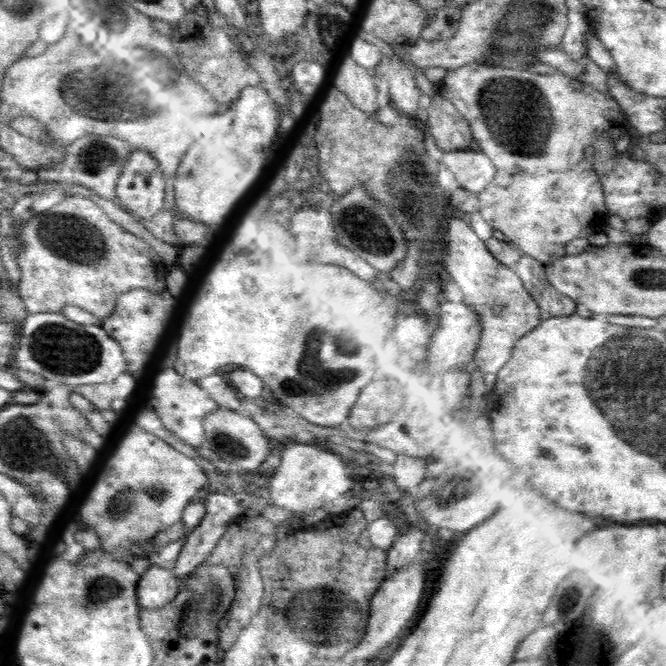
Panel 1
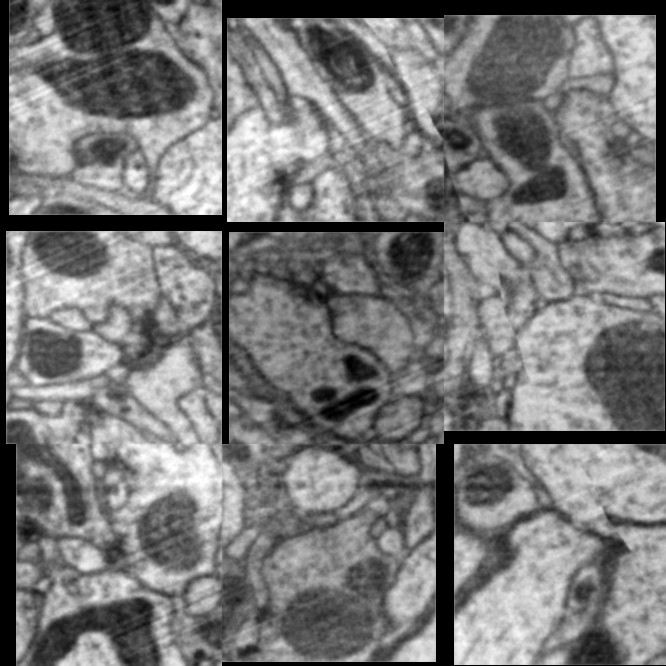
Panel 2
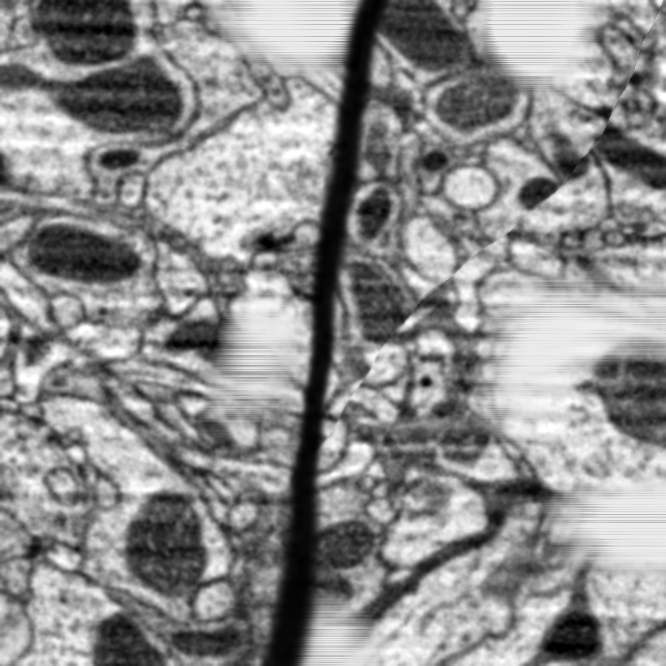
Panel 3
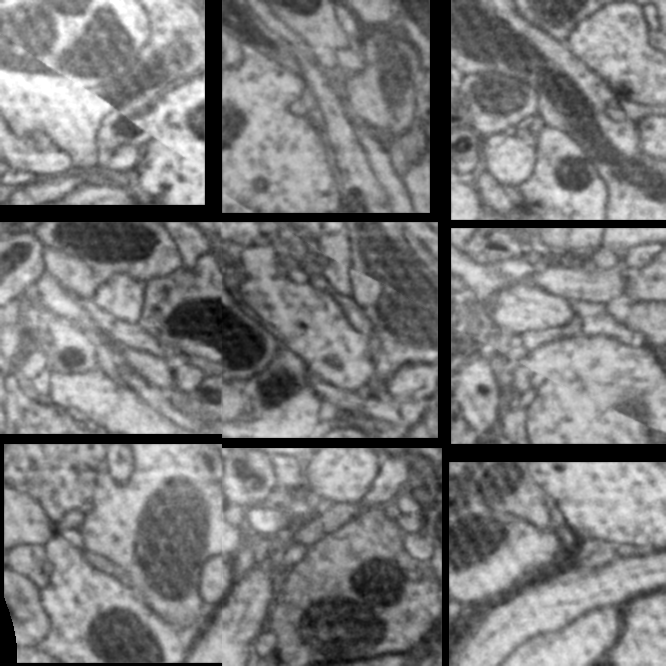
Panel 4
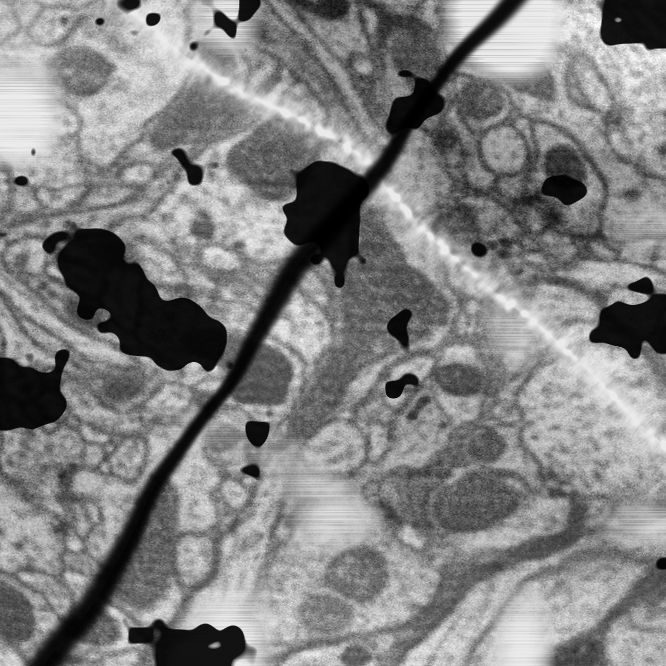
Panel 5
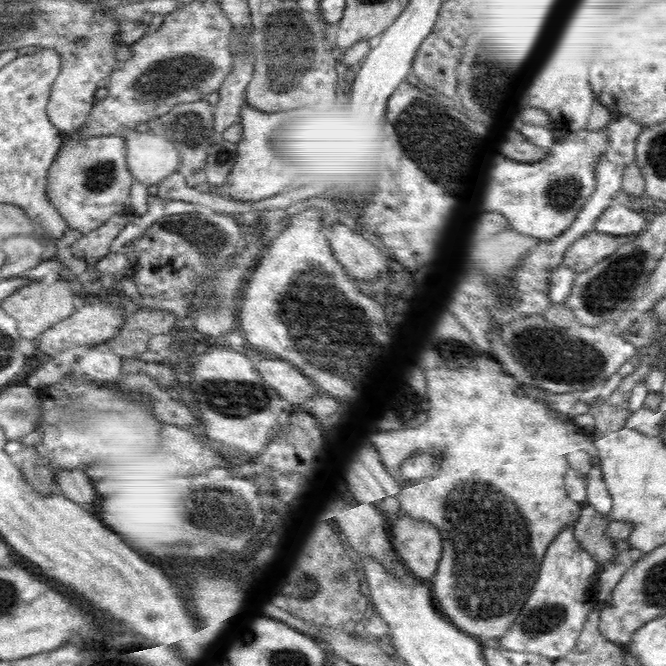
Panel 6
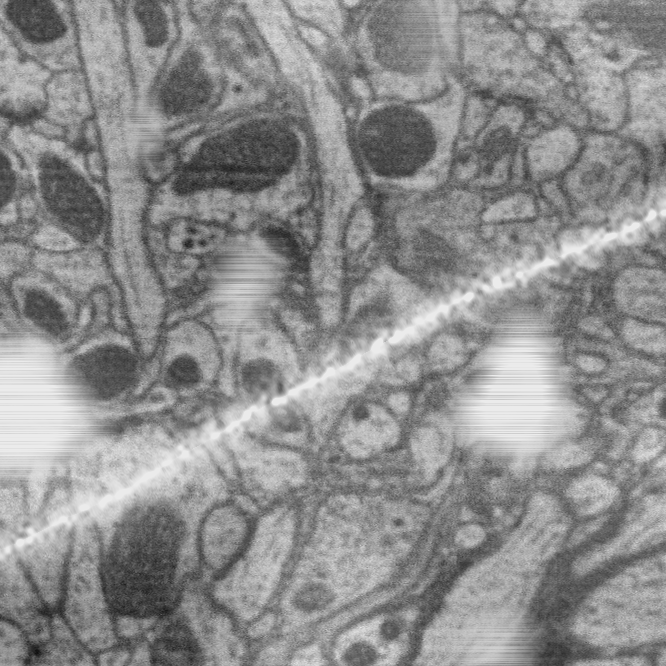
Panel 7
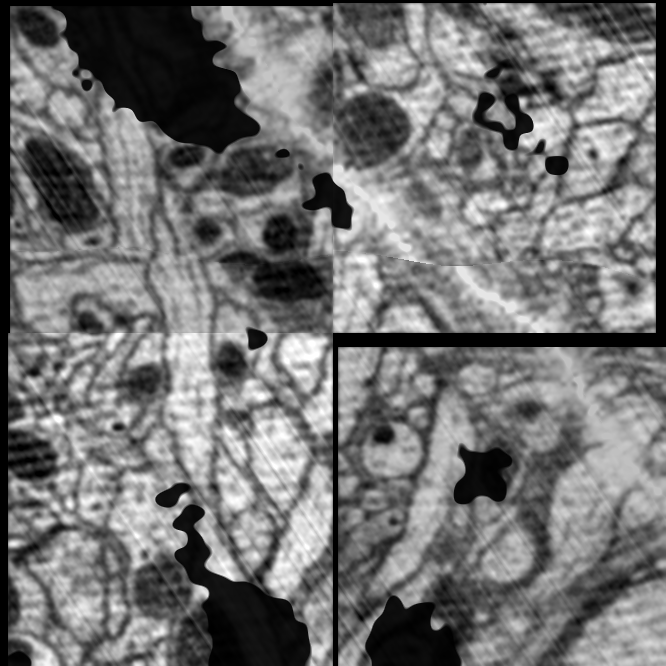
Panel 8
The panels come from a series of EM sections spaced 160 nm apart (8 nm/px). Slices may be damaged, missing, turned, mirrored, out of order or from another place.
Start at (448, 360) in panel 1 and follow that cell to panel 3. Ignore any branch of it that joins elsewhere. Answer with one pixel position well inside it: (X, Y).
(506, 295)

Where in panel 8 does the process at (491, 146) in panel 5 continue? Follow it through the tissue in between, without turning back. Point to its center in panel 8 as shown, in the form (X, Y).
(543, 128)

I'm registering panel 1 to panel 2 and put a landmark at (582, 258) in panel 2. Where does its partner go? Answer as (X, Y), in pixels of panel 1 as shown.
(578, 274)

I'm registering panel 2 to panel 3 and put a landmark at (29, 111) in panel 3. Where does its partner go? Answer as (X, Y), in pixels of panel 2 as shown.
(46, 97)

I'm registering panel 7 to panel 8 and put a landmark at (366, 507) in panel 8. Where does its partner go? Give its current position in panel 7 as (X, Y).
(343, 479)

